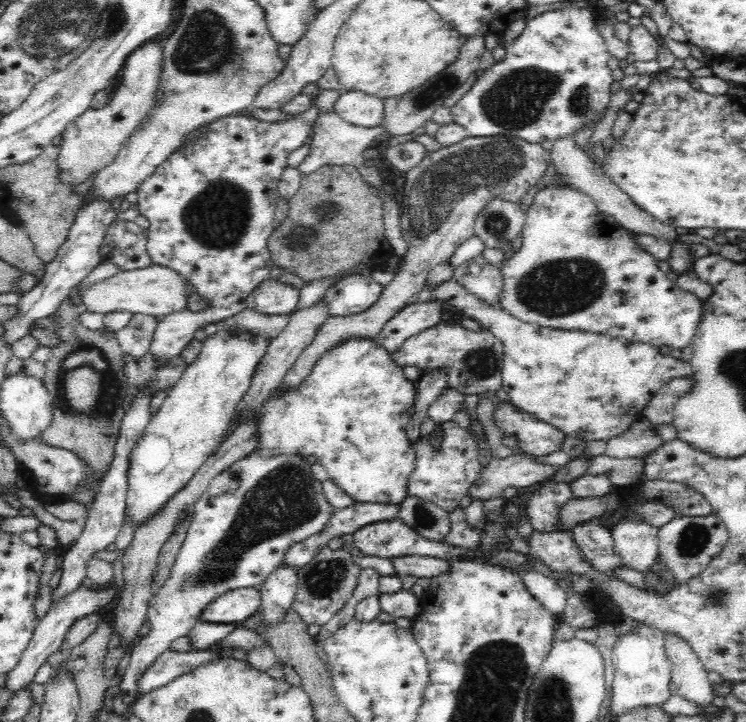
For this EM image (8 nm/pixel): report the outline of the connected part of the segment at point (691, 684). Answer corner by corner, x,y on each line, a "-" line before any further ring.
666,633
665,651
671,662
671,681
678,688
677,694
694,704
709,705
714,698
713,677
692,647
676,635

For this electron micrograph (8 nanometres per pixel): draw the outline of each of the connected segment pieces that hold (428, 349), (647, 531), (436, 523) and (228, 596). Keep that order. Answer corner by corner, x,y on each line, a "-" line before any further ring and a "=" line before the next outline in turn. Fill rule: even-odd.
440,322
410,338
394,352
390,361
399,368
415,367
419,372
428,373
435,369
448,371
448,385
468,394
487,394
503,388
502,366
504,356
503,342
490,331
472,332
459,322
=
628,520
610,529
614,551
620,555
622,566
647,572
657,562
658,527
652,527
640,520
=
408,495
399,505
397,518
430,540
444,540
450,530
449,514
429,500
=
257,587
235,588
214,598
203,610
199,620
218,624
243,622
256,614
261,604
261,591

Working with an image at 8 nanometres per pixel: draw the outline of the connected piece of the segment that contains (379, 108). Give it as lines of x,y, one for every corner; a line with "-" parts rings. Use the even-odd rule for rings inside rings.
344,91
335,103
335,112
342,120
364,128
382,125
384,111
381,98
360,91

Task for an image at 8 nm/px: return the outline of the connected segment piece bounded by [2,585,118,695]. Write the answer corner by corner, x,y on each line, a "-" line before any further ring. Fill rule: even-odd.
82,585
80,588
77,588
74,593
65,596
62,600
51,605
46,615
38,621
35,633
32,635
26,650
21,654
18,664
16,664
10,672
6,673
2,687
6,687
12,695
22,689
28,688
28,686
34,682
38,669
48,662
48,657
60,650
62,640
64,640
64,634
68,632
68,628
72,626
72,622
74,622
78,616
86,616
86,614
104,610
106,606
110,606
110,604
114,602
116,596
118,596
118,590
114,586
104,587
99,591
94,591
94,589
88,589

